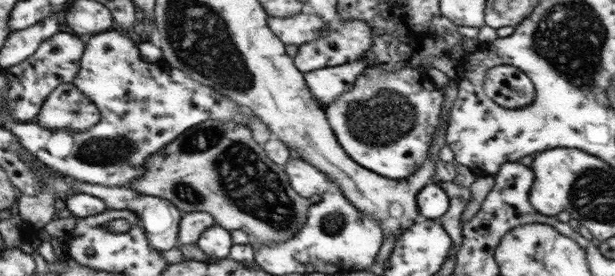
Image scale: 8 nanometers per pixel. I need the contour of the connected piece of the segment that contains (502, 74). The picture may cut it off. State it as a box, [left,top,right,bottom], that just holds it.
[484,65,535,108]

